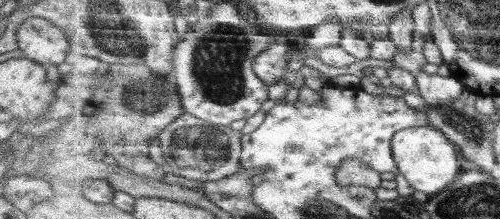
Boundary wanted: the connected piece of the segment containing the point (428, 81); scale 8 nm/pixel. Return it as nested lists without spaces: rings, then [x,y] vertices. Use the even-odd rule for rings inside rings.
[[[423,70],[418,76],[418,86],[422,96],[428,100],[431,107],[447,105],[447,103],[456,100],[456,98],[460,98],[462,93],[468,90],[465,83],[462,83],[452,75],[445,77],[426,73]]]

